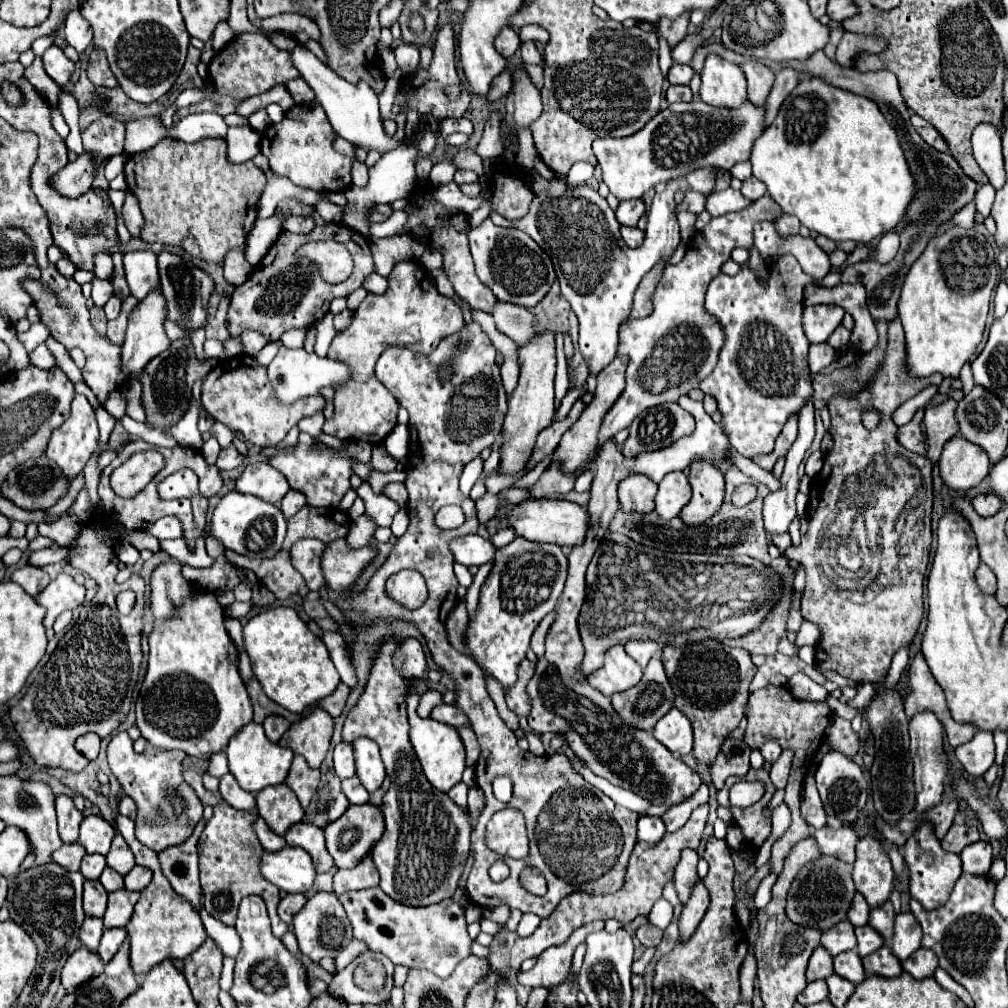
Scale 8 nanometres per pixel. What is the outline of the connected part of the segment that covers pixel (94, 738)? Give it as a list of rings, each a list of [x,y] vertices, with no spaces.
[[[83,733],[75,741],[75,747],[77,747],[79,753],[83,753],[91,761],[91,759],[95,759],[99,755],[99,735],[95,735],[95,733]]]

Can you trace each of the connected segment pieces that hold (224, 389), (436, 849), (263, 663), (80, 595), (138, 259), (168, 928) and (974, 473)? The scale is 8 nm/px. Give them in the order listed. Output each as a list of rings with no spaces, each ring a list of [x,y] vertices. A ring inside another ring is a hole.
[[[237,355],[233,359],[221,361],[213,367],[203,383],[201,401],[205,409],[219,419],[223,425],[233,431],[243,433],[245,441],[251,441],[259,447],[275,447],[279,445],[291,427],[295,427],[303,417],[311,417],[317,411],[323,411],[325,397],[315,395],[309,399],[301,399],[293,405],[279,405],[273,397],[273,389],[267,381],[267,371],[249,355]]]
[[[385,637],[379,645],[377,645],[377,655],[367,679],[367,685],[357,701],[357,705],[349,711],[345,725],[343,725],[343,741],[353,743],[359,737],[369,737],[373,739],[379,749],[381,749],[381,757],[387,769],[387,775],[391,777],[391,787],[383,797],[383,817],[385,817],[385,833],[383,837],[375,843],[371,857],[377,865],[377,871],[381,875],[381,889],[395,901],[403,903],[403,905],[415,905],[415,907],[423,907],[423,905],[433,905],[439,903],[447,897],[453,897],[459,877],[463,873],[463,867],[467,863],[469,857],[469,835],[471,835],[471,813],[467,807],[459,807],[457,803],[453,803],[449,799],[447,793],[437,791],[431,787],[431,783],[427,781],[427,777],[421,771],[421,763],[411,747],[411,739],[409,739],[409,721],[407,721],[407,699],[411,693],[419,693],[423,695],[429,685],[423,679],[409,679],[405,677],[393,663],[393,655],[395,651],[403,645],[403,637]]]
[[[271,607],[255,613],[243,627],[243,641],[265,695],[291,713],[303,713],[305,707],[329,697],[341,681],[325,643],[311,633],[291,607]]]
[[[61,573],[57,579],[53,579],[45,587],[45,591],[35,597],[35,601],[47,609],[47,615],[43,619],[43,625],[47,629],[53,627],[55,619],[63,611],[79,607],[83,603],[83,599],[85,599],[85,587],[75,583],[73,577],[67,573]]]
[[[151,251],[125,253],[123,265],[125,265],[125,277],[133,297],[145,299],[147,293],[159,287],[159,271],[157,271],[155,253]]]
[[[115,815],[115,823],[117,823],[119,833],[123,835],[127,845],[135,853],[137,863],[145,865],[153,871],[153,879],[141,891],[141,899],[137,901],[135,913],[133,913],[129,925],[127,925],[127,933],[129,933],[129,939],[131,939],[131,965],[133,965],[133,971],[137,975],[141,975],[141,973],[147,973],[153,965],[161,963],[167,957],[169,959],[185,959],[207,939],[207,933],[205,933],[205,927],[203,927],[201,917],[195,911],[195,907],[185,897],[177,895],[173,891],[171,883],[161,873],[157,853],[147,849],[145,845],[141,845],[137,841],[135,823],[129,817],[123,817],[123,815]]]
[[[955,435],[941,451],[939,473],[943,483],[953,491],[967,491],[977,487],[989,473],[987,451]]]

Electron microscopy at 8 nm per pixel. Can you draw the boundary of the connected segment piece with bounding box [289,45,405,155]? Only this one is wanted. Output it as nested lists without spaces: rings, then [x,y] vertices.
[[[297,45],[293,51],[289,51],[293,67],[301,73],[301,77],[305,79],[305,83],[315,91],[317,101],[321,103],[321,107],[325,109],[329,123],[333,125],[333,131],[337,135],[341,135],[343,139],[351,141],[353,145],[365,149],[367,153],[377,151],[379,155],[385,155],[387,151],[393,151],[395,147],[403,145],[405,127],[398,127],[393,137],[389,137],[383,129],[383,121],[379,117],[379,103],[377,103],[377,95],[375,91],[367,85],[367,83],[347,83],[345,79],[337,77],[336,73],[329,69],[325,63],[321,63],[307,47]]]

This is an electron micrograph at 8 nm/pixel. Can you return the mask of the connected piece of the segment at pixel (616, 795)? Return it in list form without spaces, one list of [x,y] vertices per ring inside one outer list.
[[[573,761],[573,767],[575,767],[591,785],[595,785],[595,787],[601,789],[605,795],[609,795],[617,805],[623,805],[623,807],[635,811],[637,815],[645,815],[645,811],[651,807],[651,801],[649,801],[649,799],[643,799],[643,797],[635,795],[633,791],[627,791],[627,789],[621,789],[621,787],[611,785],[607,779],[593,775],[593,773],[591,773],[587,767],[583,767],[581,763]]]

